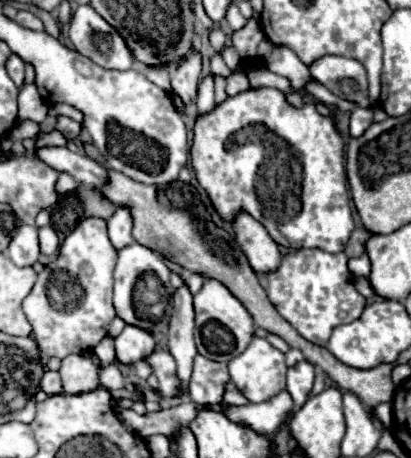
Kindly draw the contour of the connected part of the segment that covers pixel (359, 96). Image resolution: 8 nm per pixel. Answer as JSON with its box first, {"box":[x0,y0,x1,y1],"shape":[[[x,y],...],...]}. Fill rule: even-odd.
{"box":[310,56,368,106],"shape":[[[326,56],[310,66],[314,80],[324,84],[334,96],[368,106],[368,78],[364,66],[346,56]]]}

